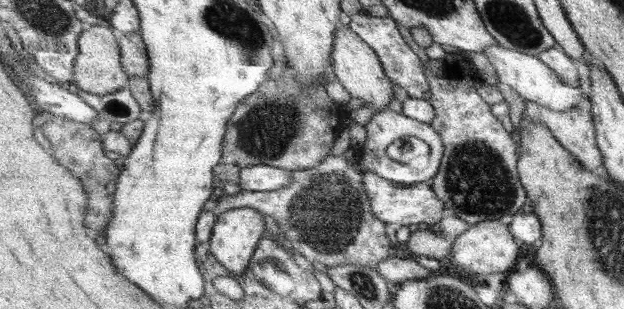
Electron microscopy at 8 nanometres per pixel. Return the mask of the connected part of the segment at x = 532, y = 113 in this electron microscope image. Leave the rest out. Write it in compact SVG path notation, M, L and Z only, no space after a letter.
M526 100L525 102L526 105L522 114L523 124L526 121L530 123L536 120L544 122L552 130L556 139L559 139L559 142L568 151L571 151L572 155L575 155L578 162L588 171L594 171L597 167L604 166L605 159L598 144L595 117L588 105L581 105L568 111L554 111L530 100Z

